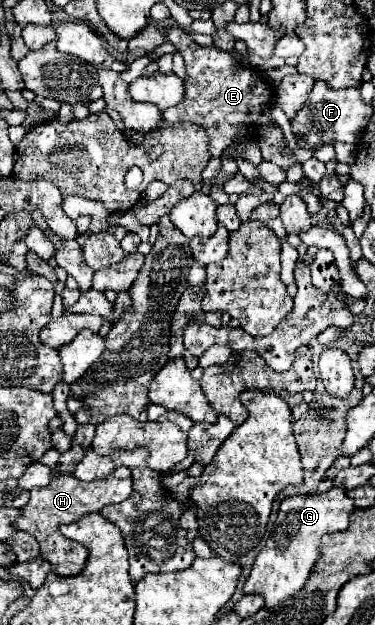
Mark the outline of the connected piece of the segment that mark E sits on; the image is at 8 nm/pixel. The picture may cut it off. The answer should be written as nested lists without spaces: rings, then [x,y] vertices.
[[[170,26],[166,30],[166,40],[176,46],[176,50],[184,56],[186,76],[184,76],[184,98],[178,106],[164,112],[168,122],[194,122],[206,130],[208,136],[208,152],[216,158],[232,144],[236,138],[236,128],[240,124],[248,126],[266,126],[272,124],[268,114],[274,98],[274,90],[262,74],[250,70],[242,62],[234,62],[226,52],[218,52],[214,46],[200,48],[190,40],[184,28]]]

